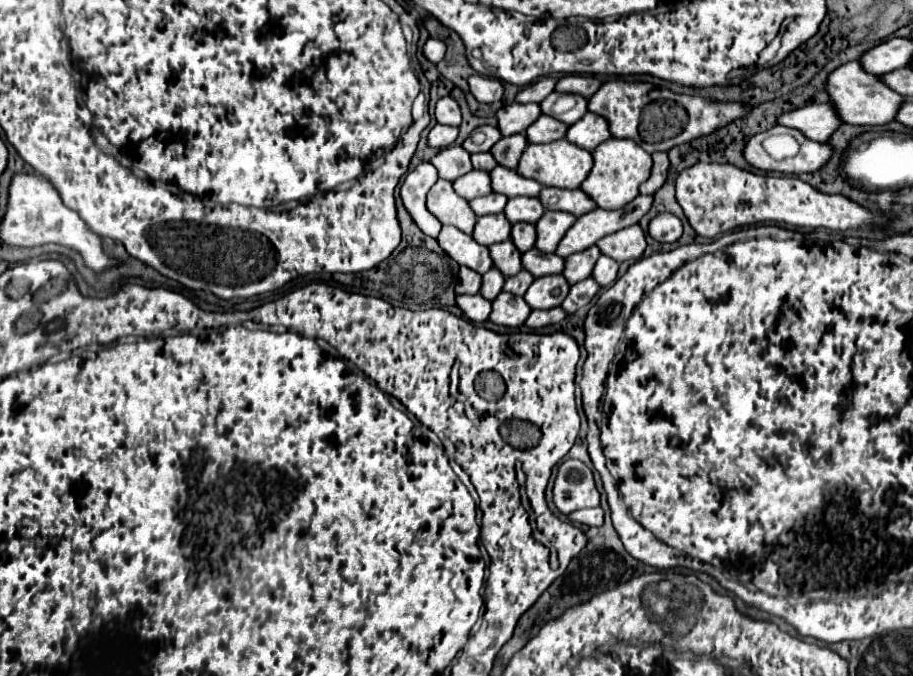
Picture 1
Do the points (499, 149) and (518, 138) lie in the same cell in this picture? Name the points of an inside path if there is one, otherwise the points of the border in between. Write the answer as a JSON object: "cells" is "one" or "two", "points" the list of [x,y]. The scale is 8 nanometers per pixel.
{"cells":"one","points":[[511,140]]}

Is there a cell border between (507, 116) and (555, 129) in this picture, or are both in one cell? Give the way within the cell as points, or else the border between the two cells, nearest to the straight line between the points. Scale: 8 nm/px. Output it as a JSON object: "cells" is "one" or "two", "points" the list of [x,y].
{"cells":"two","points":[[525,134],[528,127],[543,114]]}

